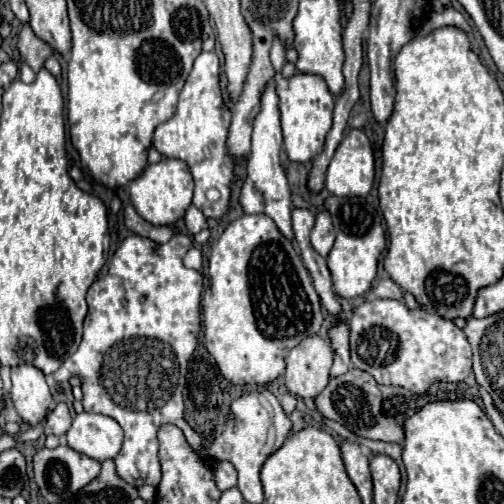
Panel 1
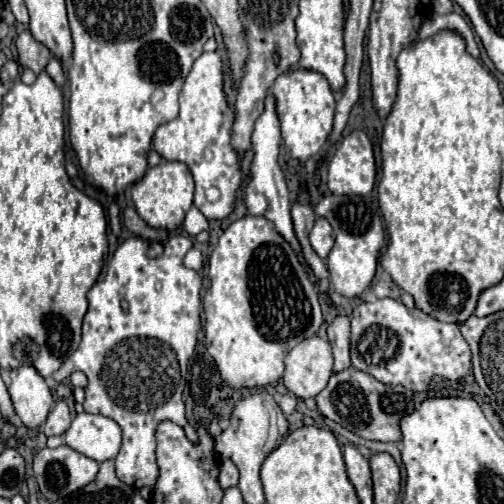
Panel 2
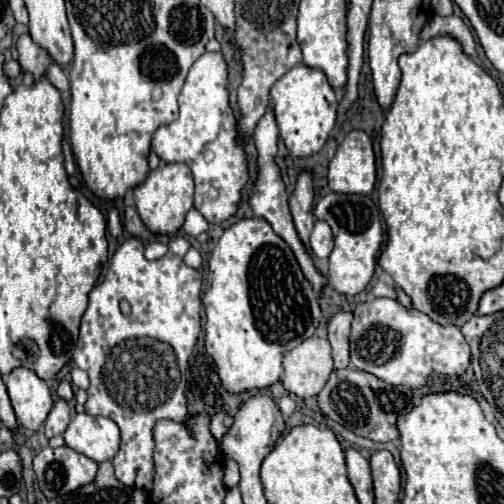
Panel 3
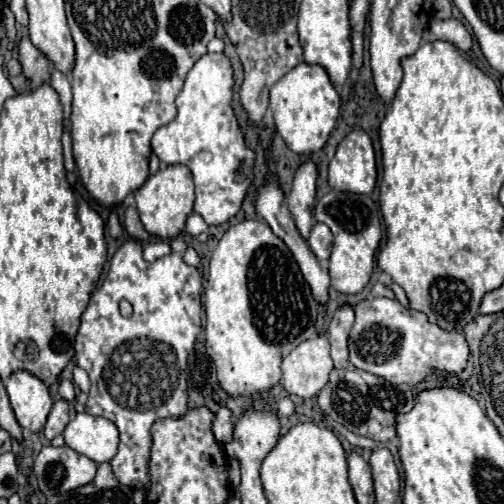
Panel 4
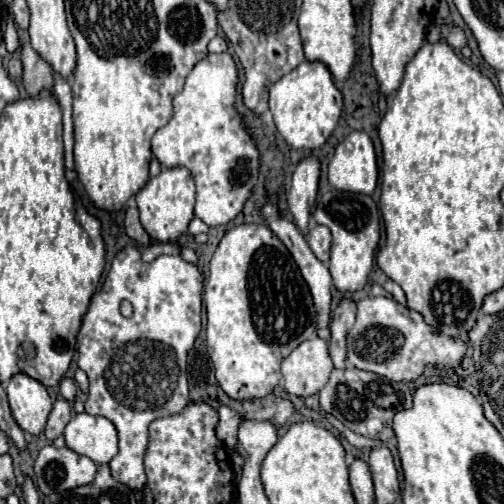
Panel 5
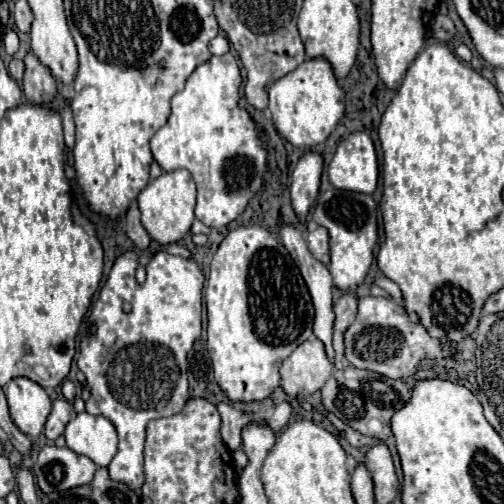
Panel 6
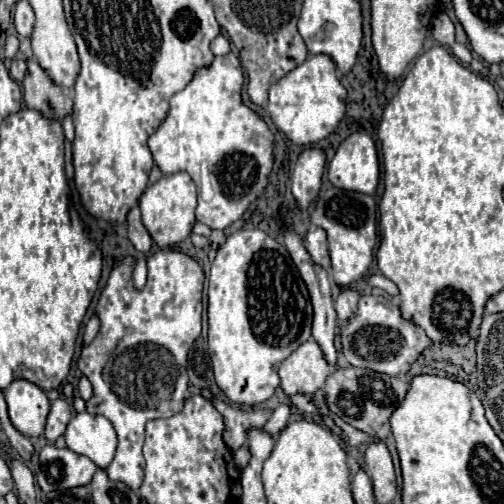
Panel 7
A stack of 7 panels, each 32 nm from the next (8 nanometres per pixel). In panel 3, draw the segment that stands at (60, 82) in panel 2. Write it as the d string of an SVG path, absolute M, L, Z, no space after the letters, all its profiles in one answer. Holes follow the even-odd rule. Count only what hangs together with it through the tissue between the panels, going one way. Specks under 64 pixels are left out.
M52 64L50 68L48 68L48 80L58 88L58 92L62 94L62 102L64 102L64 108L66 108L66 112L68 112L68 104L70 104L70 80L68 80L68 76L60 70L60 66L56 66L56 64Z

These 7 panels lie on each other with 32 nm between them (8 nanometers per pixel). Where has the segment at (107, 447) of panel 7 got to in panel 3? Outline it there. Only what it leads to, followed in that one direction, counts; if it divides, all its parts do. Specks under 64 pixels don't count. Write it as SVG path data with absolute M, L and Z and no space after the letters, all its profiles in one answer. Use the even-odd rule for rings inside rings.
M82 412L76 414L76 418L66 428L64 440L66 446L100 464L116 456L120 446L120 430L104 416L90 416Z

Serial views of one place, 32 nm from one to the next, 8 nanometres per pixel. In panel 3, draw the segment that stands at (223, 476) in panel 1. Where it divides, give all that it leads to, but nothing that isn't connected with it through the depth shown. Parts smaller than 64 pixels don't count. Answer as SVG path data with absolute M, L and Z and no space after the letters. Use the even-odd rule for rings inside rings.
M226 460L226 466L224 466L224 484L228 488L232 488L232 486L238 486L238 482L240 482L238 464L234 460Z

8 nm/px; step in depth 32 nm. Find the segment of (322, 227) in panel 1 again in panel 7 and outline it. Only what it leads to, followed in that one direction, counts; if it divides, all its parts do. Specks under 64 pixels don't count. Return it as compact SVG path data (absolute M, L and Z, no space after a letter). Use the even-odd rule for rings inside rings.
M312 228L306 236L306 250L312 256L316 264L320 264L324 270L330 270L330 256L328 256L328 244L326 244L326 232L322 228Z

